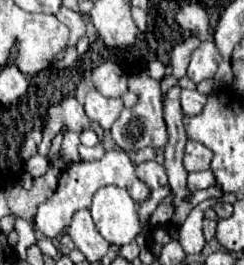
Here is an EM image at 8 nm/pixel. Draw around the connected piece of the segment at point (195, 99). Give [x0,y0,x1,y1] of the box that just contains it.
[181,89,207,117]

